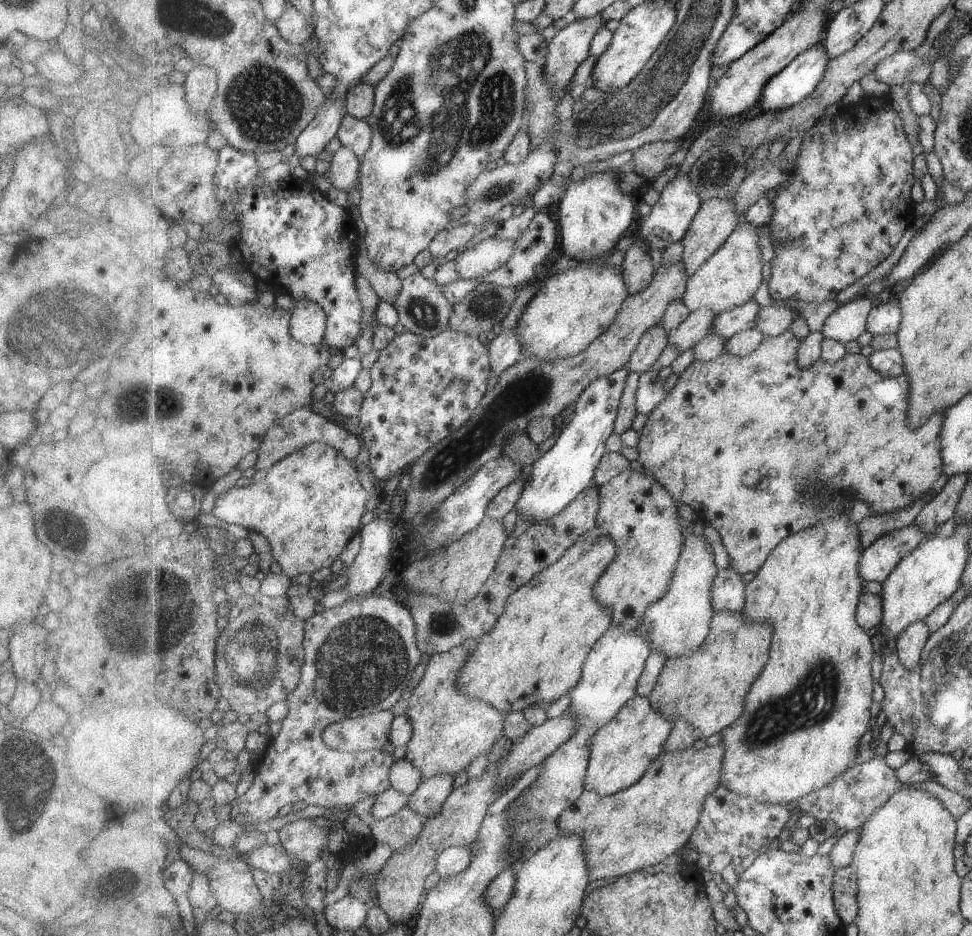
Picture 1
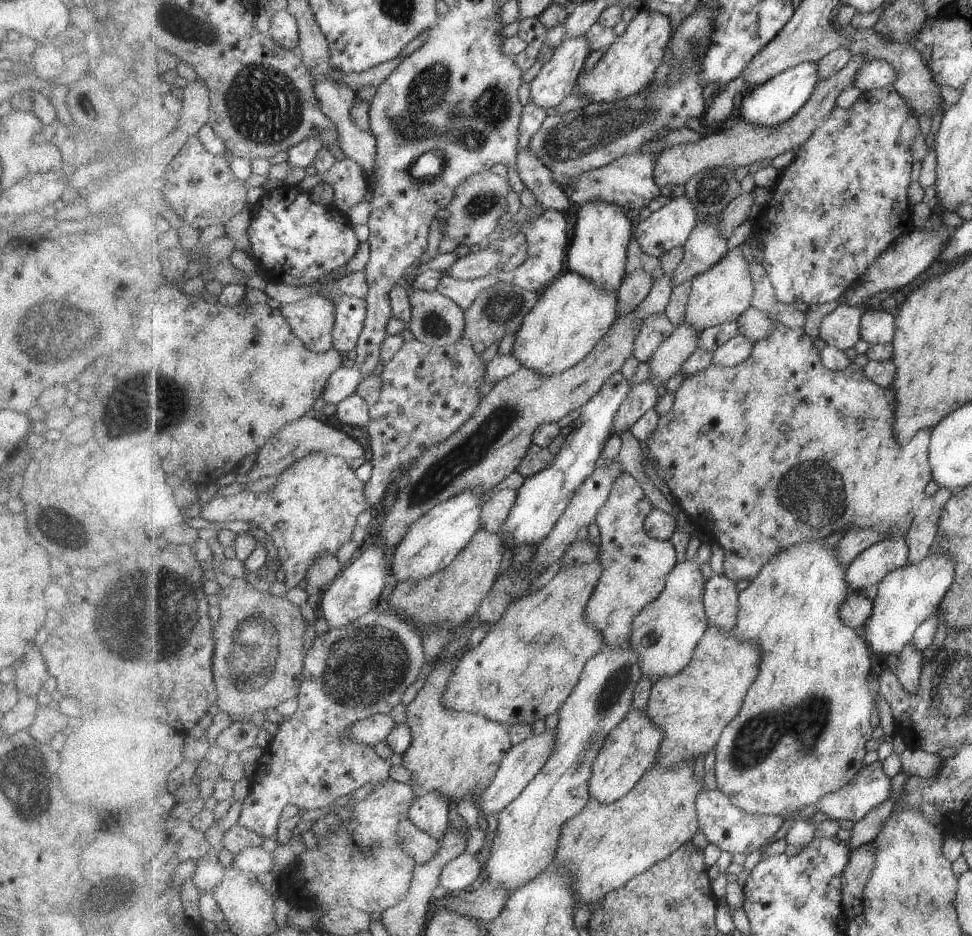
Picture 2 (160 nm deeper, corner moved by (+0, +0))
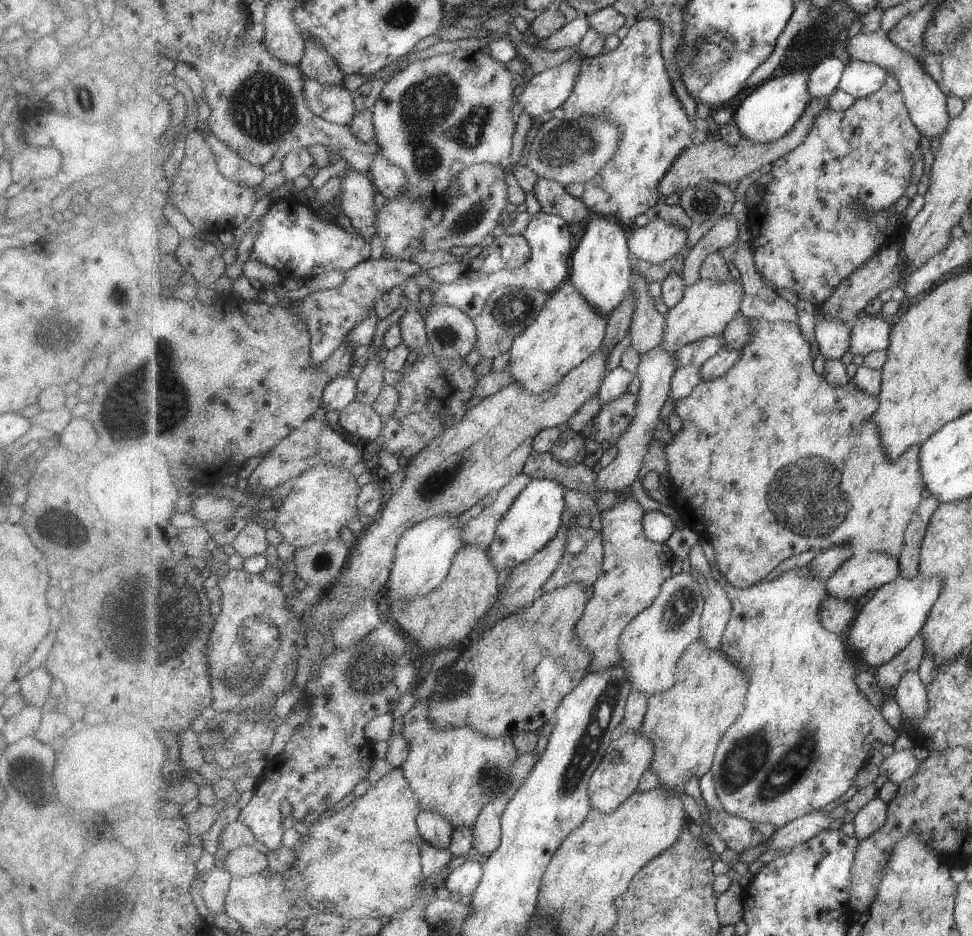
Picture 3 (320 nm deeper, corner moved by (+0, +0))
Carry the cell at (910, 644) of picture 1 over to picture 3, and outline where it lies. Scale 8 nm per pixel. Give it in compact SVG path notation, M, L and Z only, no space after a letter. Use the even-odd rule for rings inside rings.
M911 671L904 676L895 699L902 712L902 730L899 730L900 735L893 747L895 751L911 751L916 746L916 728L930 709L928 687L921 682L919 672Z

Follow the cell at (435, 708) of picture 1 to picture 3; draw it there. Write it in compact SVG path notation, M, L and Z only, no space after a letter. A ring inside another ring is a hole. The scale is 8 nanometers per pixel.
M429 699L415 704L403 716L404 727L401 734L411 747L409 756L400 769L408 778L417 798L421 800L422 810L433 811L445 817L455 829L460 826L472 828L484 810L484 806L491 803L497 795L509 790L510 768L516 763L519 755L517 747L512 736L494 739L473 730L471 727L439 730L432 723L432 720L429 720L430 705L428 702Z

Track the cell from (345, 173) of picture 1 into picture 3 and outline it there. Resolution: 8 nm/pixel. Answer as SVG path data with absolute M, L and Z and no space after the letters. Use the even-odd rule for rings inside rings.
M348 166L346 169L341 174L341 198L339 202L336 201L335 206L340 205L357 234L371 242L378 236L379 211L375 204L376 185L370 175Z

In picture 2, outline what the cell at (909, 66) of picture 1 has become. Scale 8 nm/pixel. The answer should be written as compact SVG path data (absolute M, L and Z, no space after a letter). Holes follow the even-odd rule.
M872 60L865 63L865 66L857 72L854 86L863 93L868 93L884 89L889 85L895 85L897 80L896 68L893 68L889 62Z

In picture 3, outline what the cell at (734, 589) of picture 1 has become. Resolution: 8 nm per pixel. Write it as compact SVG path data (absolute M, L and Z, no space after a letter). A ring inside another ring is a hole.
M715 577L709 580L711 596L707 598L702 616L699 640L710 649L719 650L722 638L732 617L733 605L726 588Z

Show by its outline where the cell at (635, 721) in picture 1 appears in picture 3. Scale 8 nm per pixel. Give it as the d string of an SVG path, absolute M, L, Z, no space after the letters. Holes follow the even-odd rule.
M629 731L612 741L589 783L588 791L592 808L607 814L615 812L621 804L637 792L641 778L650 768L655 756L653 741L641 732Z

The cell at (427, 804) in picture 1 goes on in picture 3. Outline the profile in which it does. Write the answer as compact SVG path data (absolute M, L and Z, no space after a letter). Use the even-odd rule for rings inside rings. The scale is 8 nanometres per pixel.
M422 810L418 824L425 843L440 849L448 849L451 846L454 826L445 817L433 811Z

